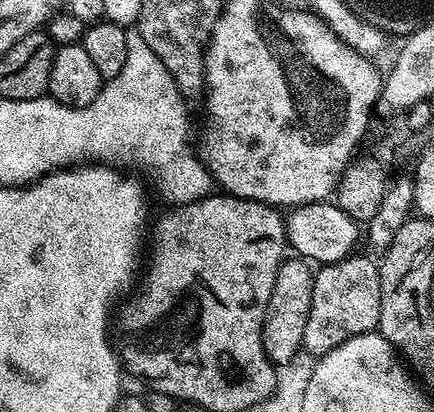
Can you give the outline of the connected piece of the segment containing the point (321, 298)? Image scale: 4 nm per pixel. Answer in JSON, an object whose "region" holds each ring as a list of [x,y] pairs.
{"region":[[[351,253],[345,259],[319,266],[314,271],[312,305],[302,342],[305,354],[321,357],[336,349],[336,345],[344,345],[344,341],[352,337],[371,334],[377,328],[380,321],[379,264],[369,254],[358,254]]]}

